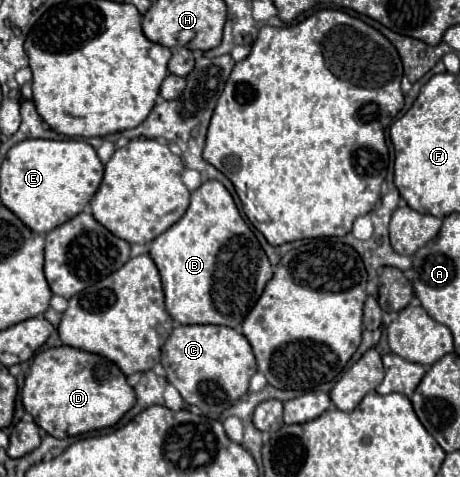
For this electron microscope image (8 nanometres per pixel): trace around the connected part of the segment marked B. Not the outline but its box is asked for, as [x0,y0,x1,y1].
[149,180,273,328]

